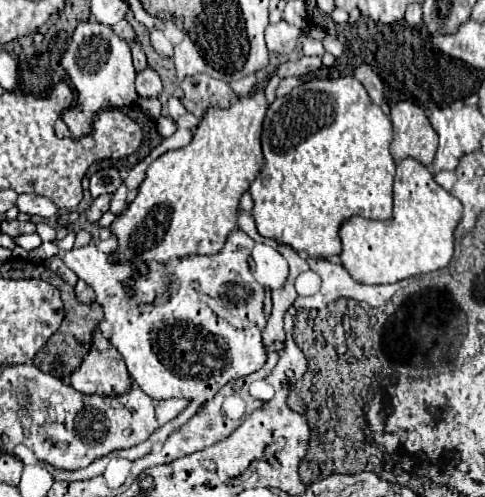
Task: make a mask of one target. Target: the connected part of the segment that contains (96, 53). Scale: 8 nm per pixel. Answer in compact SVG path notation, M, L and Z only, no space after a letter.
M91 20L81 22L73 32L61 66L77 90L77 112L83 116L93 116L103 108L123 108L139 98L135 92L135 68L129 44L115 36L109 26Z

